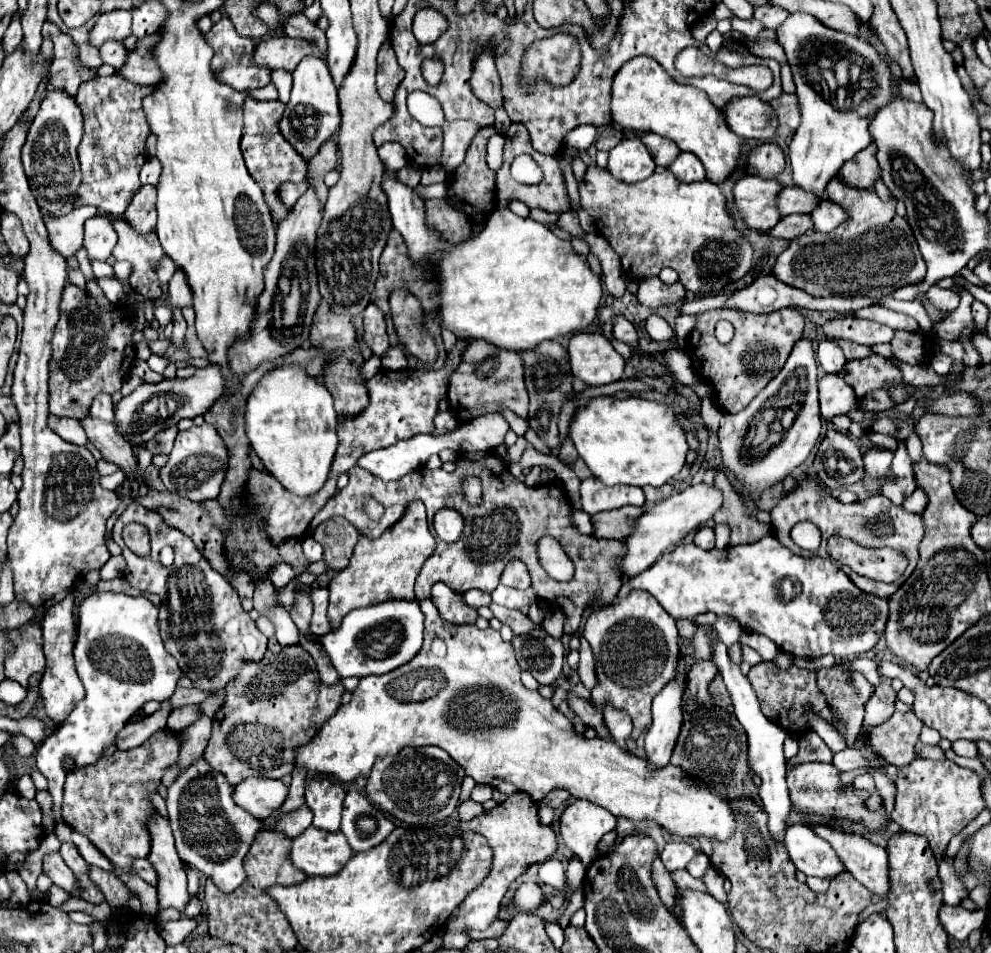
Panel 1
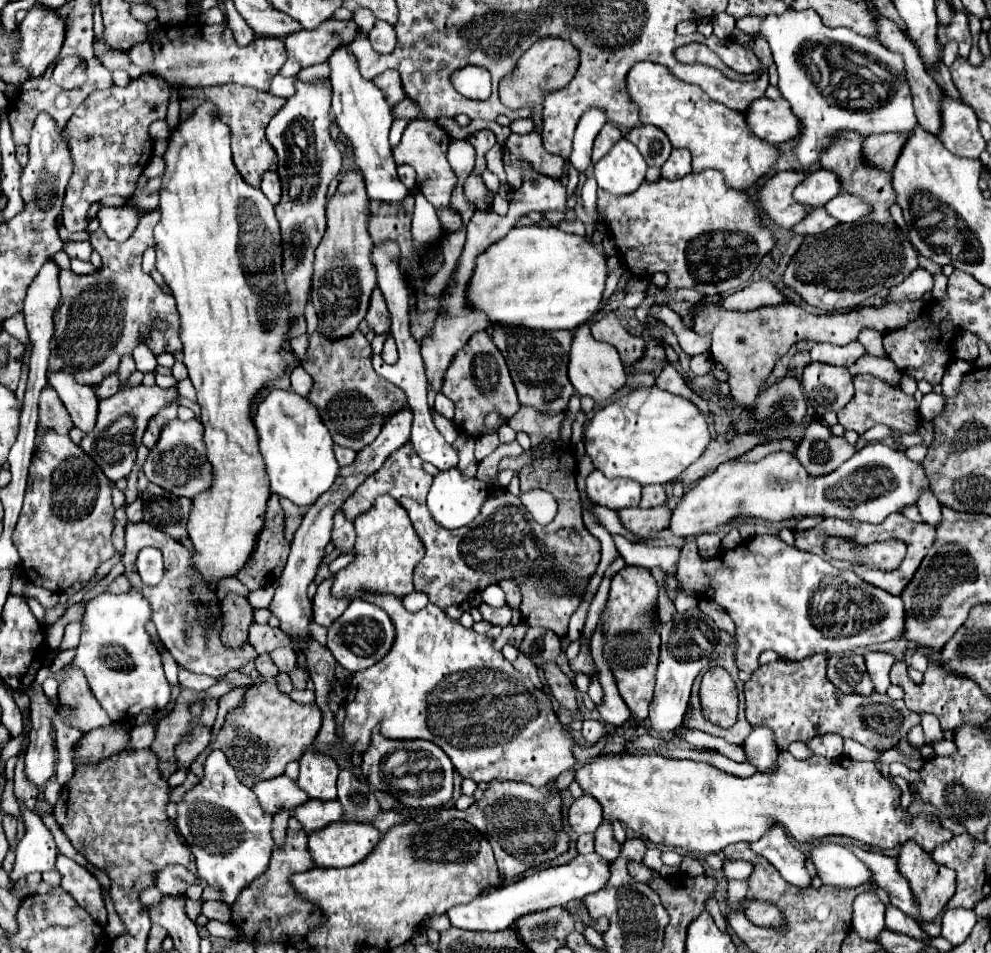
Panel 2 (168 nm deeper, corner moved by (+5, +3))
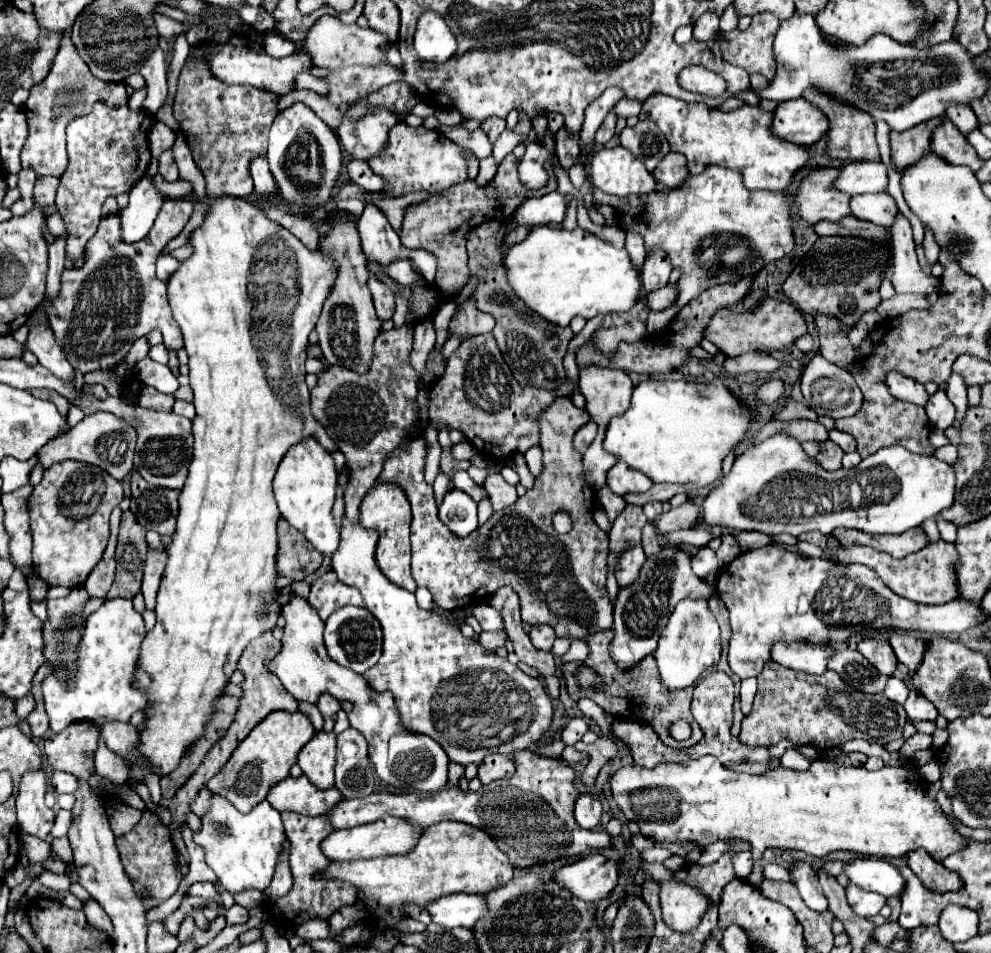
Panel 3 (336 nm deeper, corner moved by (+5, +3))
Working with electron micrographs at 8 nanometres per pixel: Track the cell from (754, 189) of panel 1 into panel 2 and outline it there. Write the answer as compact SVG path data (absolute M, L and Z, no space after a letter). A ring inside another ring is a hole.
M788 170L780 172L774 178L770 178L762 190L760 190L760 202L766 210L766 214L784 228L794 228L800 220L806 218L806 214L812 210L806 204L800 204L794 200L792 192L802 180L806 178L804 172Z

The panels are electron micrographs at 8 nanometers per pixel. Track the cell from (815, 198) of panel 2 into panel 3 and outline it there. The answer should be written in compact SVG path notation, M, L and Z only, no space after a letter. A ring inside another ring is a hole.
M874 162L842 164L836 180L832 182L834 190L840 190L850 196L866 192L884 192L886 186L888 186L886 166Z

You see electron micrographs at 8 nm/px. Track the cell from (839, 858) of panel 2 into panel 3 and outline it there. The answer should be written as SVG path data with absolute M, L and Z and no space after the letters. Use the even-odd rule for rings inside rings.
M850 858L844 862L842 874L850 884L878 892L884 898L900 896L904 890L904 880L896 866L882 858Z

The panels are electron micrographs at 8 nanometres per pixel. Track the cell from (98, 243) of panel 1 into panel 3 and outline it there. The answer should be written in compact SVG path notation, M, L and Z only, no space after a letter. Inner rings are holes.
M142 178L132 190L128 198L128 206L120 208L120 232L122 240L138 242L152 228L154 218L164 202L164 196L154 188L148 178Z

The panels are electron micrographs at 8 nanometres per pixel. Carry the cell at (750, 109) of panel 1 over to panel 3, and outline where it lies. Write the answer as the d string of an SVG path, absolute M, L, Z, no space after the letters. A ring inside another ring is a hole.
M804 98L780 102L772 114L770 132L786 142L810 146L816 140L820 140L826 130L826 116L818 112L816 106L808 104Z

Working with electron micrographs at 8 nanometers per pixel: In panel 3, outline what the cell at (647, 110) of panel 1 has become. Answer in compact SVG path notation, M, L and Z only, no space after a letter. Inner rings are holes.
M666 94L648 96L642 104L640 120L652 120L664 132L672 150L688 158L690 174L700 174L708 166L726 166L742 174L748 190L784 190L792 182L792 174L808 164L808 152L804 146L778 140L768 130L772 120L770 112L758 106L742 106L732 112L722 112L696 102L696 112L690 112L690 104Z

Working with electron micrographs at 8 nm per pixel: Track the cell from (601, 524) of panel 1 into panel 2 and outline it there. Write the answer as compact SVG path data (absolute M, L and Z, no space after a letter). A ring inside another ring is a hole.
M666 506L660 508L624 508L618 510L622 524L632 530L634 534L642 536L642 538L650 538L656 532L662 532L668 528L670 518L672 518L672 510Z

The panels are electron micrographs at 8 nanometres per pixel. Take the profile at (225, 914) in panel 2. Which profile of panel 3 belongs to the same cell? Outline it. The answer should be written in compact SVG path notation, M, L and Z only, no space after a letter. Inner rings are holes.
M234 904L226 910L226 924L232 926L232 924L246 924L248 922L248 910L240 904Z

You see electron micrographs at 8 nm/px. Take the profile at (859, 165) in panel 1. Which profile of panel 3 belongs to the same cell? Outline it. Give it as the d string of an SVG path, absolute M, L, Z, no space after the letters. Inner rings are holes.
M932 118L904 132L890 132L890 148L892 148L894 166L906 168L914 164L918 158L922 158L922 154L930 150L930 136L938 122L940 122L938 118Z

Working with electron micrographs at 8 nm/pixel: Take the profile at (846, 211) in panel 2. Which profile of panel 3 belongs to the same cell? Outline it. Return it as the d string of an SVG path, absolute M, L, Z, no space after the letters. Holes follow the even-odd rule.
M880 192L880 194L862 194L862 196L850 198L850 210L852 210L852 216L856 218L888 228L892 226L898 206L888 192Z

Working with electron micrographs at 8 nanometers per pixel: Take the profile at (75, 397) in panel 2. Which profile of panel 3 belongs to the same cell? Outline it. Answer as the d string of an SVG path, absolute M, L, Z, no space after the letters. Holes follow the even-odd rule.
M40 326L30 328L24 348L30 350L38 358L38 362L46 370L50 370L54 376L58 376L60 380L66 380L66 382L74 382L74 368L66 360L64 352L62 352L60 344L56 342L50 328L40 328Z

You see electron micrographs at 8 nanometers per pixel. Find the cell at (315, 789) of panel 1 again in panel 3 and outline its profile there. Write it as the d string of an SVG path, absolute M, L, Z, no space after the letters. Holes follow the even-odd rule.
M318 732L314 740L310 740L298 754L298 766L308 776L308 780L320 788L334 786L334 752L336 748L336 734L334 732Z

